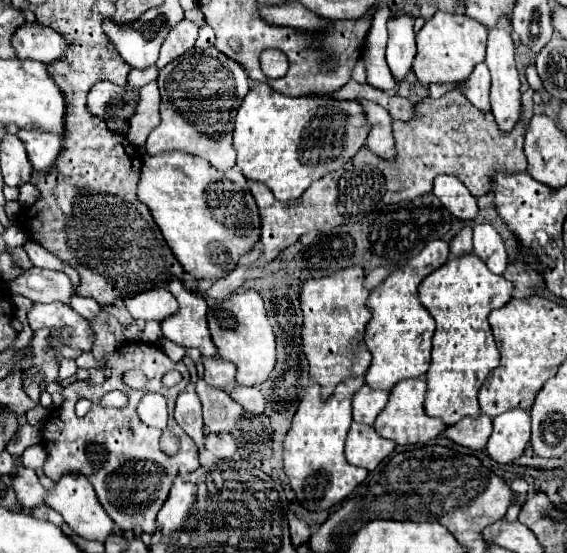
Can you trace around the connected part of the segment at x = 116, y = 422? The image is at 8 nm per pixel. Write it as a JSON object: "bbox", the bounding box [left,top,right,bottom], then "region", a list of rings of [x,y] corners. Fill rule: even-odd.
{"bbox":[42,340,200,534],"region":[[[142,340],[126,342],[112,356],[106,358],[106,364],[116,374],[112,374],[100,386],[92,386],[86,382],[74,382],[70,386],[66,386],[62,390],[64,404],[58,410],[52,410],[48,414],[48,420],[42,426],[42,446],[46,450],[44,474],[50,480],[56,480],[66,472],[82,472],[92,482],[106,514],[122,530],[132,530],[138,524],[142,528],[142,532],[152,534],[156,530],[154,518],[156,518],[158,510],[162,508],[162,504],[166,502],[174,478],[178,474],[182,474],[182,466],[186,466],[186,470],[190,470],[190,472],[200,466],[198,448],[196,448],[194,440],[174,420],[174,402],[176,402],[176,396],[190,382],[190,372],[184,366],[184,362],[172,362],[160,350],[160,346],[154,346],[154,344],[148,344]],[[130,368],[140,368],[148,376],[148,384],[144,390],[132,390],[122,384],[120,372],[130,370]],[[170,370],[178,370],[182,374],[182,382],[178,382],[172,388],[164,388],[162,376]],[[112,390],[120,390],[128,396],[128,404],[124,408],[106,408],[106,406],[100,405],[101,398]],[[146,392],[160,392],[168,402],[168,428],[172,432],[176,432],[182,442],[182,448],[176,456],[162,454],[160,430],[146,426],[136,414],[136,404],[140,402],[142,394],[146,394]],[[80,398],[86,398],[92,403],[88,414],[82,418],[78,418],[74,412],[74,406]]]}

